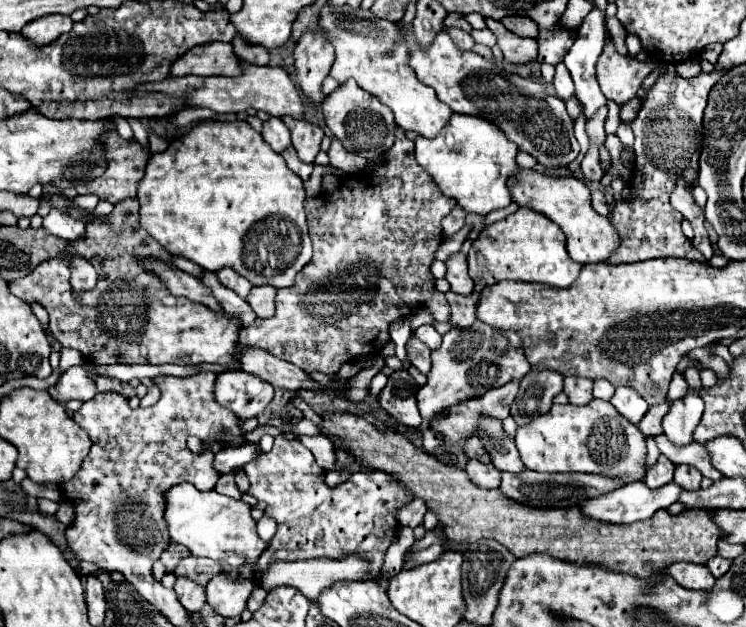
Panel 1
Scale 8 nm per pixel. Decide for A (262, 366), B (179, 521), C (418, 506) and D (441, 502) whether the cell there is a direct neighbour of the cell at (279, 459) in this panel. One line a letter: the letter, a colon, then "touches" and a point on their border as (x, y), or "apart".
A: apart
B: touches (260, 555)
C: touches (399, 510)
D: touches (396, 480)

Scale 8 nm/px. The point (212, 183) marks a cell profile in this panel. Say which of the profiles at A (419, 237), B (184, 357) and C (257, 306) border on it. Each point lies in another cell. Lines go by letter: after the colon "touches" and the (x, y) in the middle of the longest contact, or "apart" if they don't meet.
A: touches (311, 246)
B: touches (147, 232)
C: touches (265, 285)

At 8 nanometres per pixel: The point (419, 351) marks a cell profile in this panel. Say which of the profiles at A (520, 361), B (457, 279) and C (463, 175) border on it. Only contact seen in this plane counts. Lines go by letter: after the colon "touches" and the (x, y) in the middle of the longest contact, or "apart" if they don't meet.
A: touches (430, 362)
B: apart
C: apart

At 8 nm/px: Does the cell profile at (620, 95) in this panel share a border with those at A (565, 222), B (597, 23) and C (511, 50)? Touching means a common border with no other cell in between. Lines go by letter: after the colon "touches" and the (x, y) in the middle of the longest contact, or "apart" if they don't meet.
A: apart
B: touches (596, 72)
C: apart

